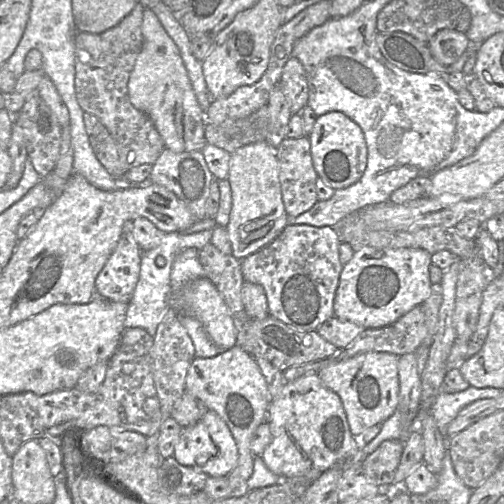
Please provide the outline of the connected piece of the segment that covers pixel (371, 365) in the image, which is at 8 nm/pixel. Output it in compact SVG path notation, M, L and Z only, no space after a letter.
M364 352L338 362L330 362L319 372L322 383L335 392L343 404L354 437L382 424L397 409L399 402L399 356L387 352Z

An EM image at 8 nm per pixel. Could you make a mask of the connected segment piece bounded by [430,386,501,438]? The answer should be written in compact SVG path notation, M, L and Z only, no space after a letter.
M470 386L458 393L441 392L430 408L440 433L447 438L448 425L467 405L480 399L496 398L501 394L497 388L475 388Z

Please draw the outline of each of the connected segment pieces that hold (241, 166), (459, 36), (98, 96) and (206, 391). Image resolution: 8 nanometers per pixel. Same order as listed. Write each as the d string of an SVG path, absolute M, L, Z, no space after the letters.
M256 142L237 149L230 156L228 180L232 192L232 208L225 228L232 246L231 254L239 260L269 244L288 225L290 217L283 203L276 149L267 142Z
M450 29L438 31L427 44L433 57L445 67L455 63L470 47L465 33Z
M137 1L132 11L116 26L102 33L80 32L75 37L75 93L84 112L95 115L107 128L124 171L141 164L153 165L165 148L152 120L136 109L128 97L128 80L142 49L144 7Z
M238 345L210 358L195 357L187 371L185 392L201 400L227 424L238 449L237 463L227 476L231 497L247 494L246 482L257 457L250 449L250 441L256 428L265 422L270 404L267 384L255 359Z

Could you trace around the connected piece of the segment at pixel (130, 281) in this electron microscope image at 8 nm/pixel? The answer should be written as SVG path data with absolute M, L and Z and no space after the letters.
M124 222L112 253L95 279L96 296L129 303L139 279L141 249L133 236L133 222Z

